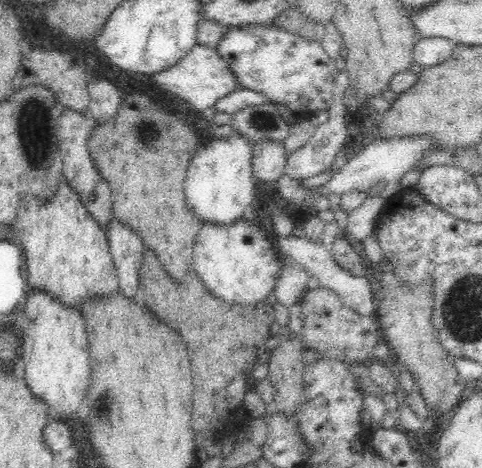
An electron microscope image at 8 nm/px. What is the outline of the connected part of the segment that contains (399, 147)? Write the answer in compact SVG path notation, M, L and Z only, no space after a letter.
M409 136L406 138L390 138L390 140L372 140L366 143L362 149L353 157L347 159L347 163L342 166L334 175L330 177L327 182L320 186L309 188L307 192L307 198L326 198L330 199L330 196L341 197L342 194L348 193L364 193L368 192L375 184L387 180L388 184L382 191L382 197L386 200L390 200L390 197L396 192L401 192L403 186L400 185L400 179L403 174L406 174L410 170L411 166L416 164L420 159L430 154L429 138L427 136Z

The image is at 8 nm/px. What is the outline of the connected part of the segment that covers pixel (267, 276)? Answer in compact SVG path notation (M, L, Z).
M242 220L230 226L201 224L195 243L191 269L204 288L218 300L240 306L256 306L264 302L275 288L284 261L273 243L266 238L264 228Z

